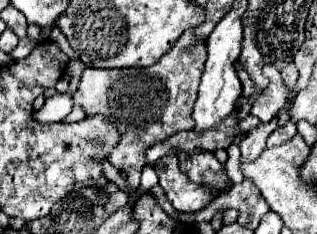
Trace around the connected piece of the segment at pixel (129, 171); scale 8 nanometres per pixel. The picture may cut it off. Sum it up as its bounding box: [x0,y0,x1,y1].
[73,30,205,188]

